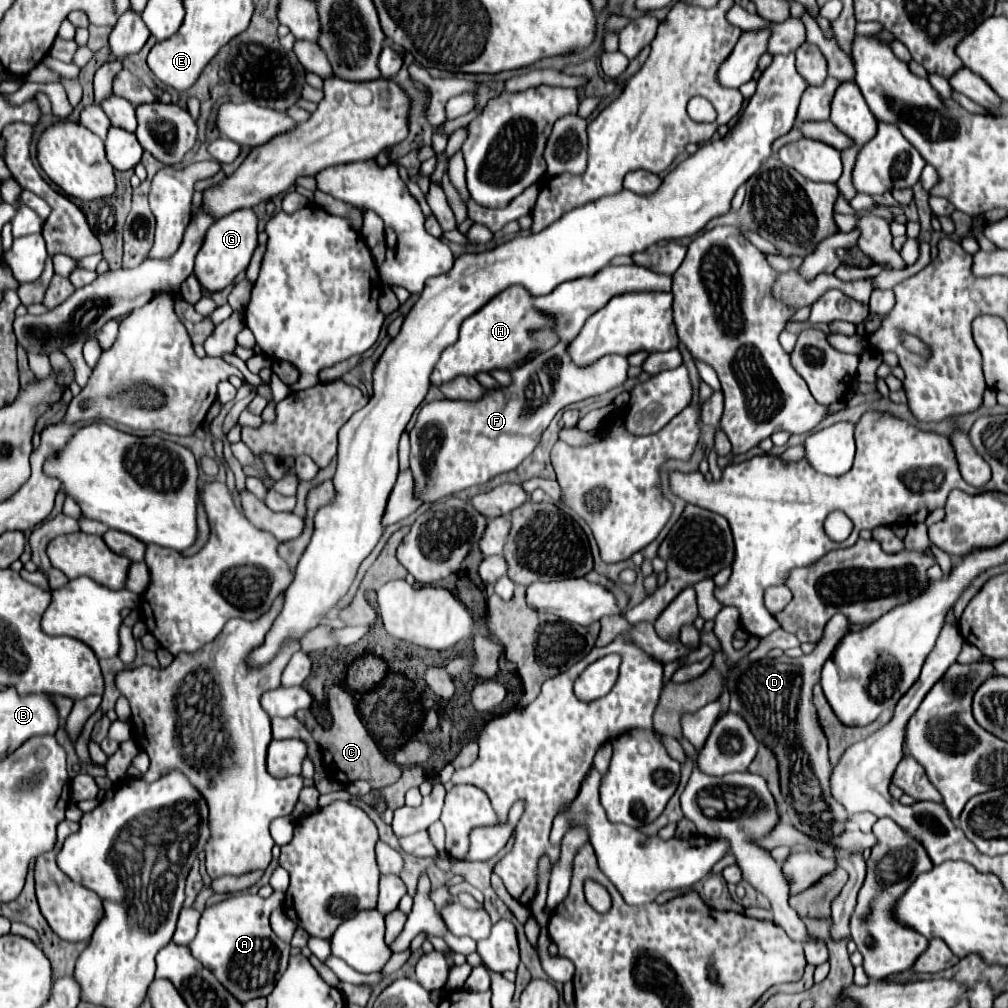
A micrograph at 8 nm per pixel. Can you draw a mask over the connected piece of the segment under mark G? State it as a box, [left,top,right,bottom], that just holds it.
[194,209,258,293]

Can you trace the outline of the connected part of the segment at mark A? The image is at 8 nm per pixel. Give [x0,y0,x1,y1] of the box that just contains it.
[188,893,290,1003]

